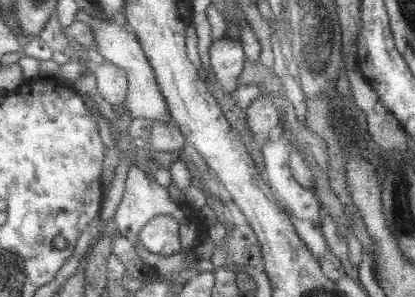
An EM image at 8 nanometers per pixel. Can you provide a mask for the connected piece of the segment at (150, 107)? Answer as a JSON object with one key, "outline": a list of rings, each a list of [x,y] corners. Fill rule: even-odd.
{"outline":[[[96,20],[93,28],[94,43],[96,43],[96,49],[99,50],[99,53],[105,59],[116,63],[119,67],[128,71],[130,83],[128,107],[133,117],[146,117],[153,121],[165,122],[168,126],[175,125],[167,100],[159,87],[155,70],[138,38],[130,32],[130,29],[125,24],[117,23],[115,20]]]}

